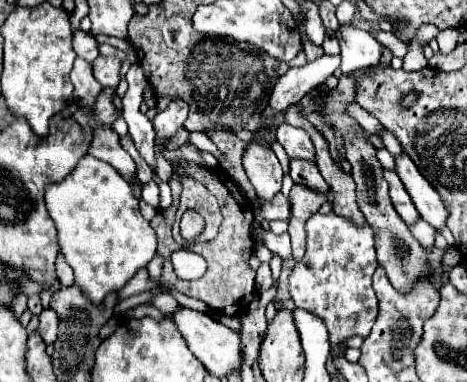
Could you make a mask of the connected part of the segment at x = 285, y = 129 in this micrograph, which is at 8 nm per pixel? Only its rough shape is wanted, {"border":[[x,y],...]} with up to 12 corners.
{"border":[[276,125],[276,139],[288,157],[314,161],[314,145],[304,129]]}

